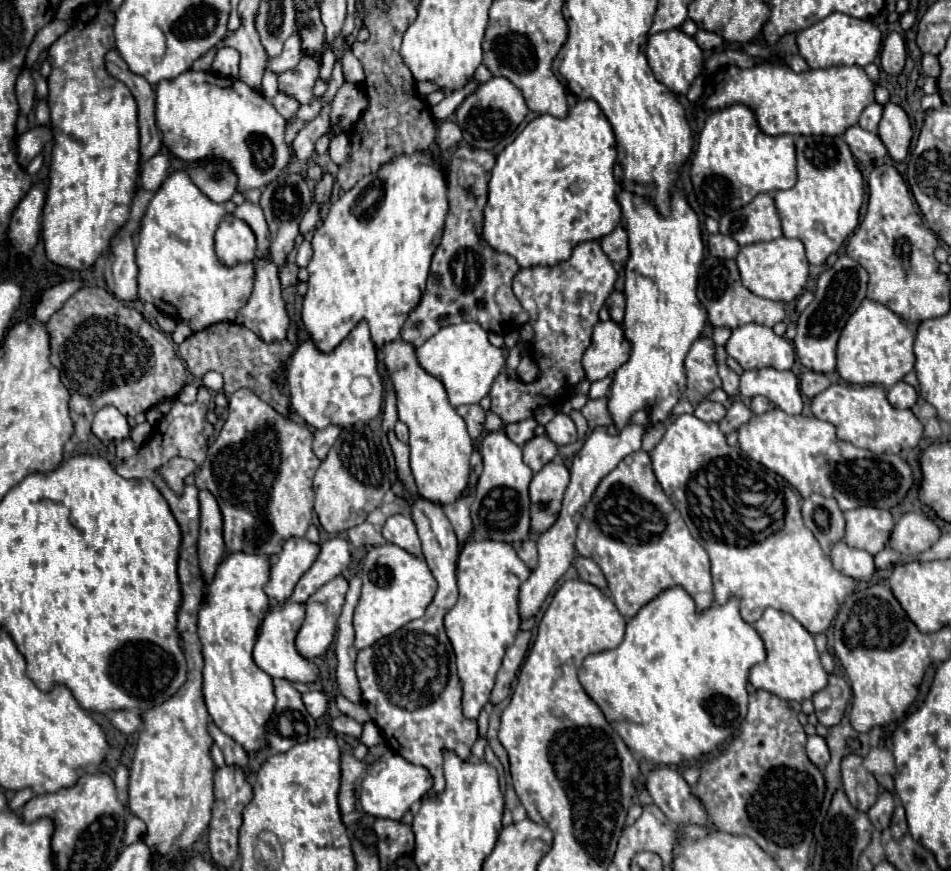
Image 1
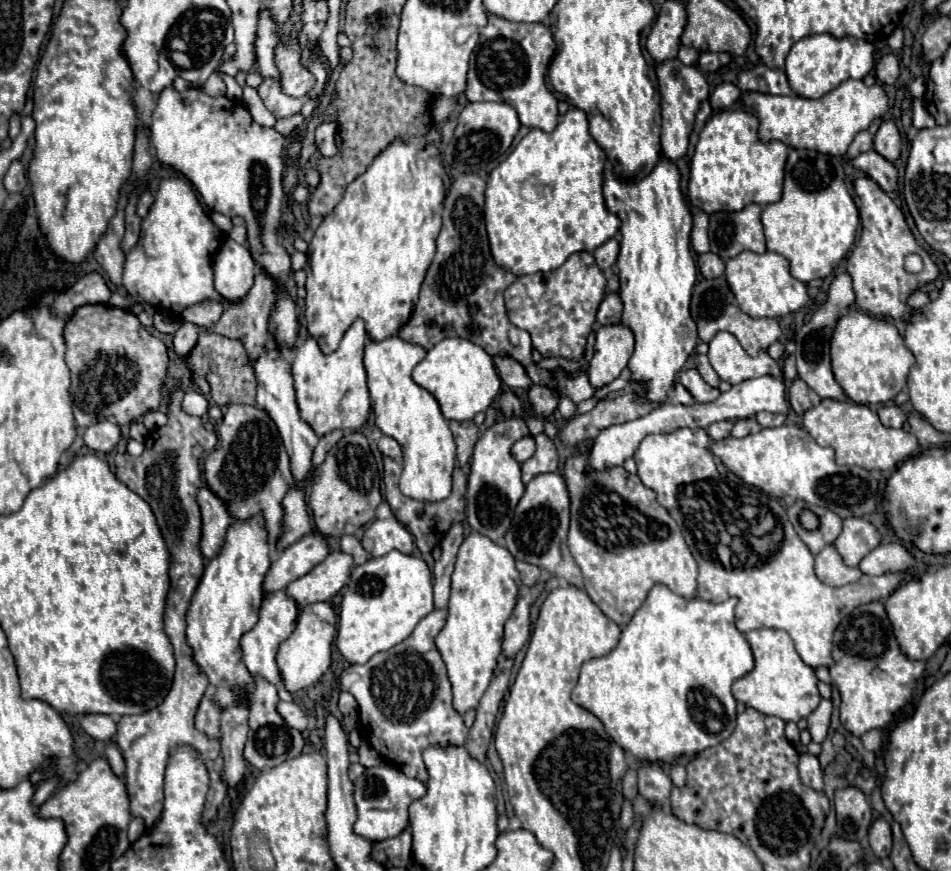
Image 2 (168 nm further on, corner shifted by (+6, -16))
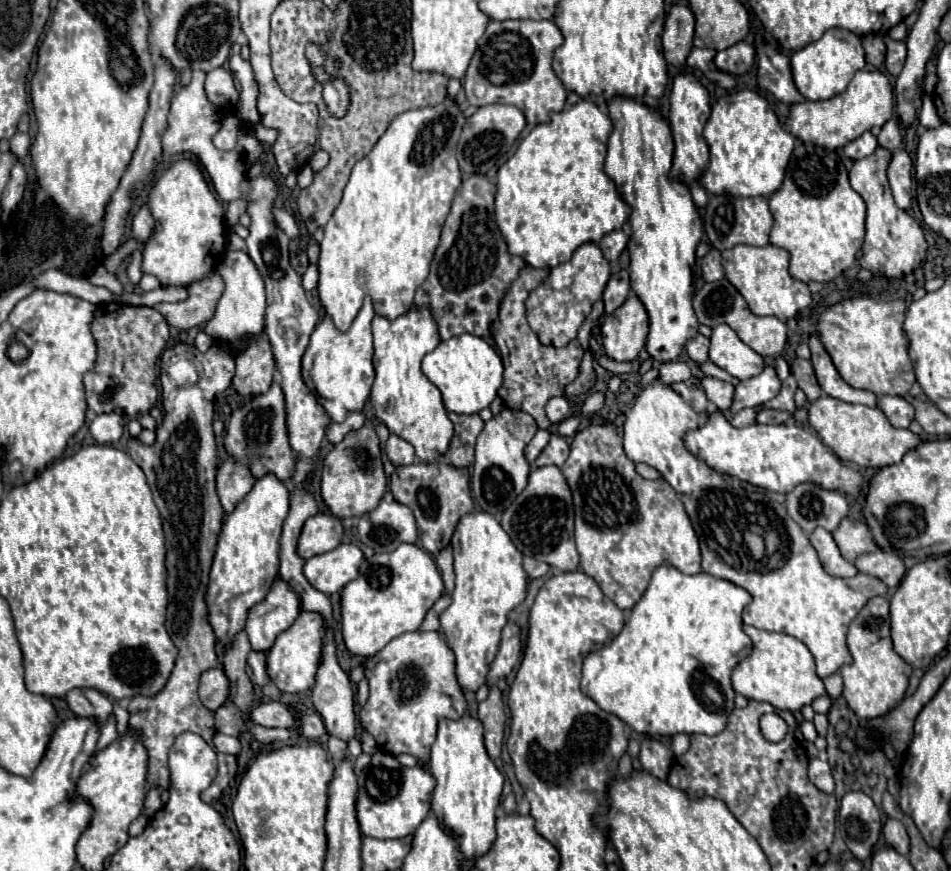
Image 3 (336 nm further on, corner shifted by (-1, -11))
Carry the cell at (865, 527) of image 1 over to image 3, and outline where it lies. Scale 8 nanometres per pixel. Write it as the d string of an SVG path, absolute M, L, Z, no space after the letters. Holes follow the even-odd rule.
M845 517L831 535L833 535L841 555L849 563L853 563L859 555L873 553L877 549L875 541L871 539L871 531L863 521L853 521L853 519Z

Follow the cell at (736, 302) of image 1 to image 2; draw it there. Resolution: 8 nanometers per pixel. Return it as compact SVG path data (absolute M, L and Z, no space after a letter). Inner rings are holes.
M704 278L700 280L694 290L692 290L692 306L690 306L692 318L698 326L698 336L702 342L710 342L718 332L726 330L730 334L734 334L738 338L738 342L742 344L742 348L750 354L756 356L758 350L766 350L772 342L776 342L782 334L778 322L774 318L752 318L748 314L744 314L738 304L736 298L726 282L726 278Z

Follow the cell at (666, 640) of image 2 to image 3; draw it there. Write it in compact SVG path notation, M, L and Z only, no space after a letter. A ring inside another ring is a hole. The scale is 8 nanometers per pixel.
M669 563L659 565L653 571L647 591L631 609L623 631L609 645L585 657L581 691L601 709L631 725L637 733L717 735L723 731L727 715L735 709L731 671L751 653L751 639L743 633L741 621L741 613L749 601L749 591L731 581L717 579L709 573L685 575Z

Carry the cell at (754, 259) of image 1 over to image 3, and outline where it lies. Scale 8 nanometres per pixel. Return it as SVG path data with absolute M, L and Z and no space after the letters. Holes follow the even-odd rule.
M735 245L721 253L721 265L729 283L745 297L749 309L755 315L773 315L785 323L811 303L811 291L807 283L797 281L789 275L789 253L781 247Z

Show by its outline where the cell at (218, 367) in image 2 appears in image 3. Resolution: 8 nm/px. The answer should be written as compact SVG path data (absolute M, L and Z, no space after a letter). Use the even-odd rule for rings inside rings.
M211 271L201 281L189 285L189 297L179 303L157 303L155 309L163 313L169 325L181 330L206 324L223 295L223 279L217 271Z

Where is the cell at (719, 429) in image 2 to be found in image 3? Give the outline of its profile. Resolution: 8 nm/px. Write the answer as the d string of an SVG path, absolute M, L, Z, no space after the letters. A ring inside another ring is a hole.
M751 407L751 409L741 409L741 411L737 411L737 413L733 415L733 419L731 419L731 425L735 425L735 427L755 425L755 417L757 417L759 409L761 409L761 407Z

